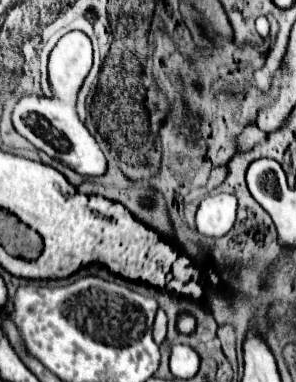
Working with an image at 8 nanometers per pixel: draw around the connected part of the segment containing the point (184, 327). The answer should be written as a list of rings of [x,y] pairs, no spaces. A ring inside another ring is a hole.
[[[182,312],[178,316],[178,332],[186,334],[186,336],[194,334],[196,332],[196,318],[192,314],[188,314],[188,312]]]

